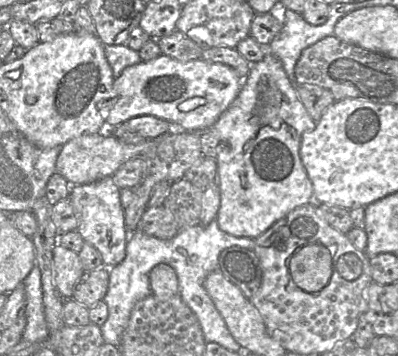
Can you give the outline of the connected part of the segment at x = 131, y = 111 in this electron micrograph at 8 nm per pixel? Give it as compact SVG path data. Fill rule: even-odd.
M162 54L152 60L126 67L121 75L114 79L112 89L116 103L106 115L105 122L111 126L118 126L131 118L149 115L166 120L173 128L187 132L204 131L212 127L233 103L242 84L243 80L236 72L224 64L205 61L202 58L180 62Z

